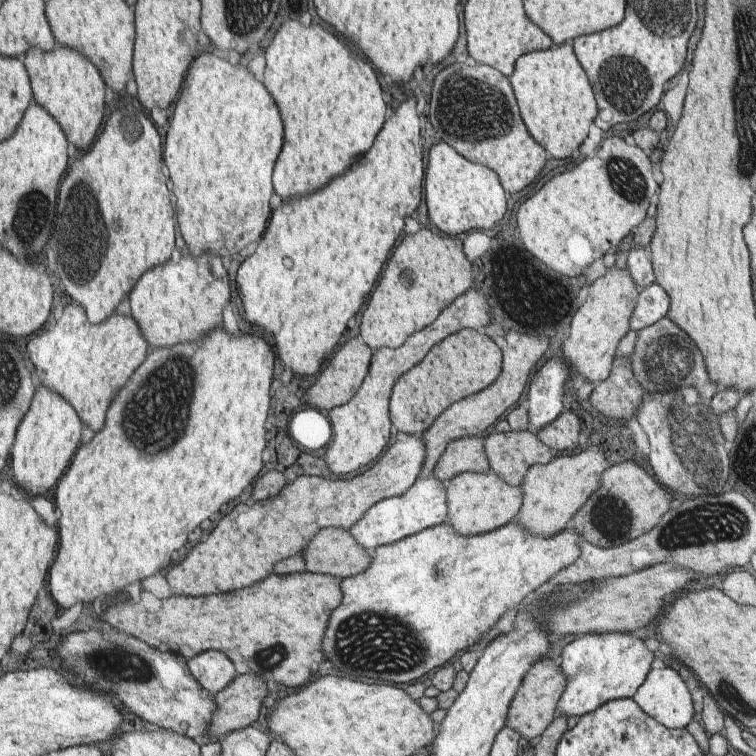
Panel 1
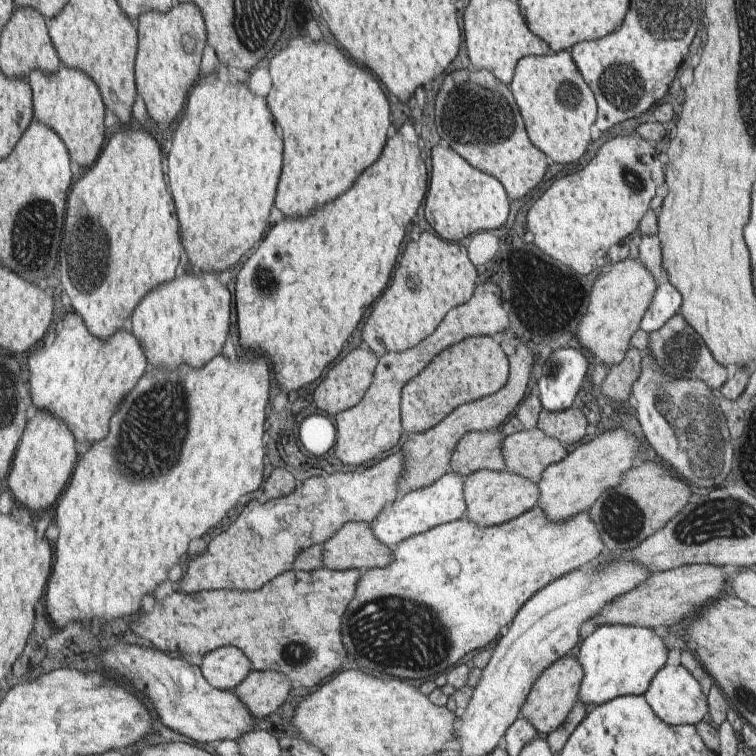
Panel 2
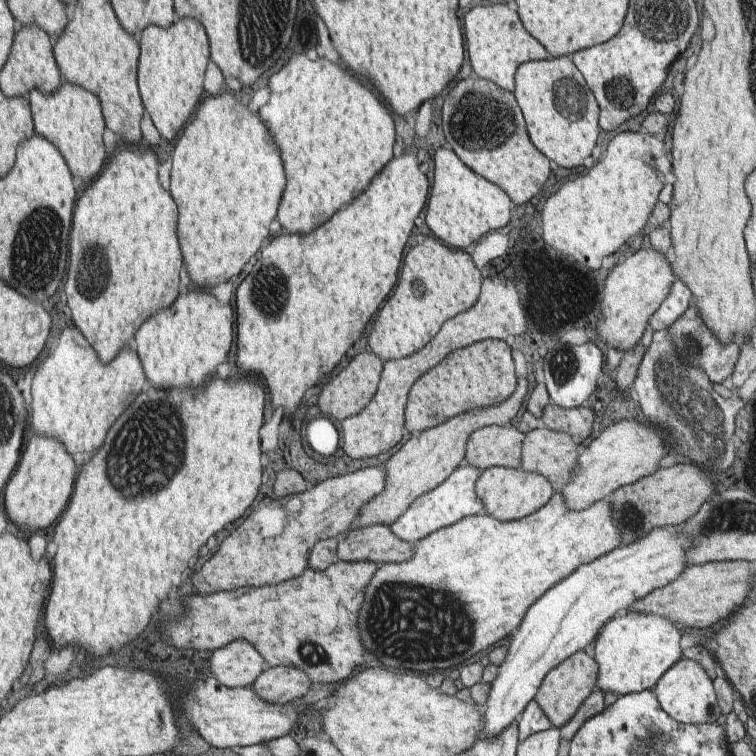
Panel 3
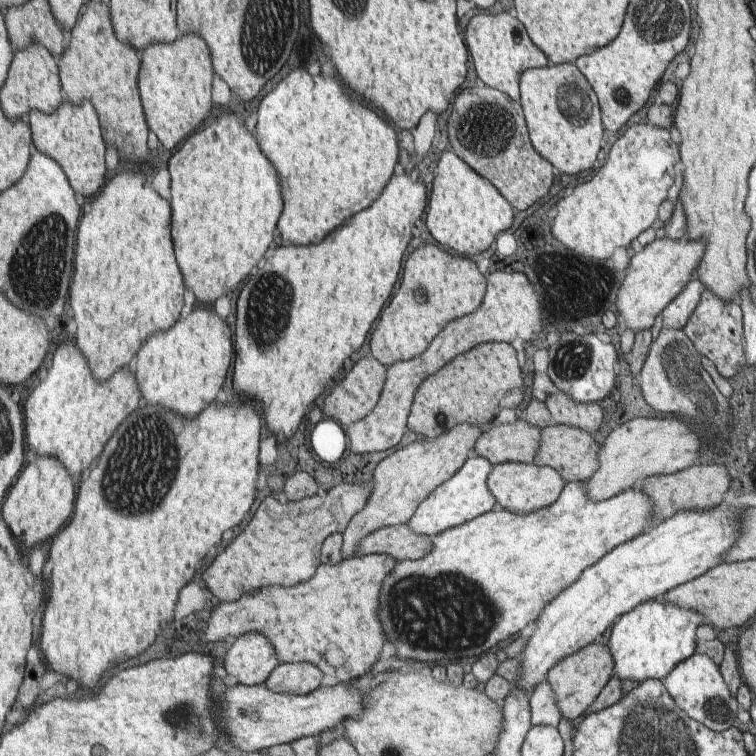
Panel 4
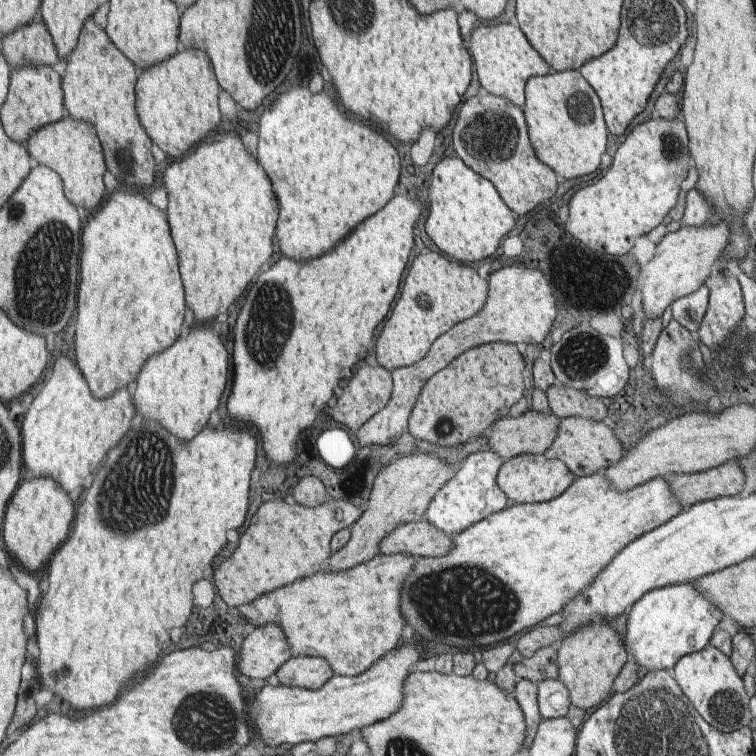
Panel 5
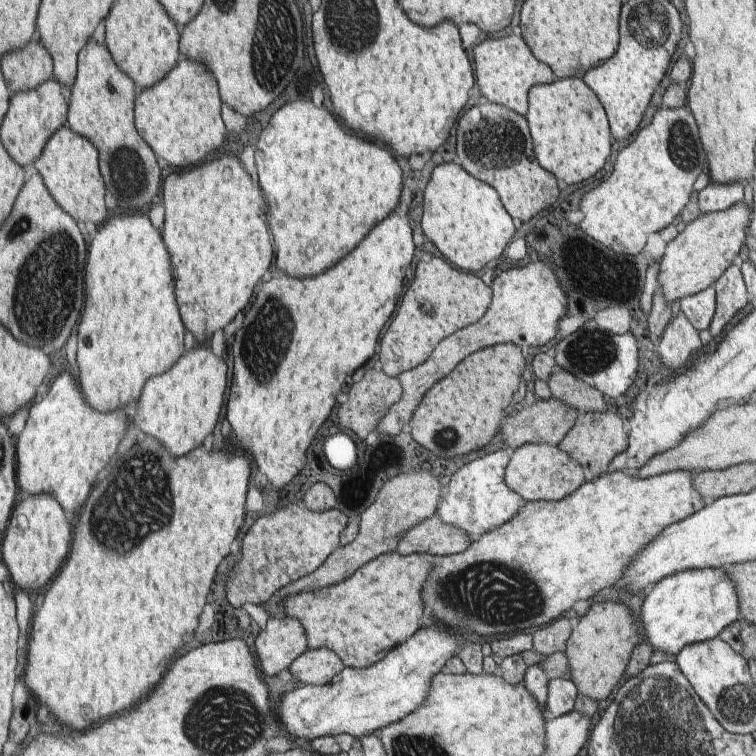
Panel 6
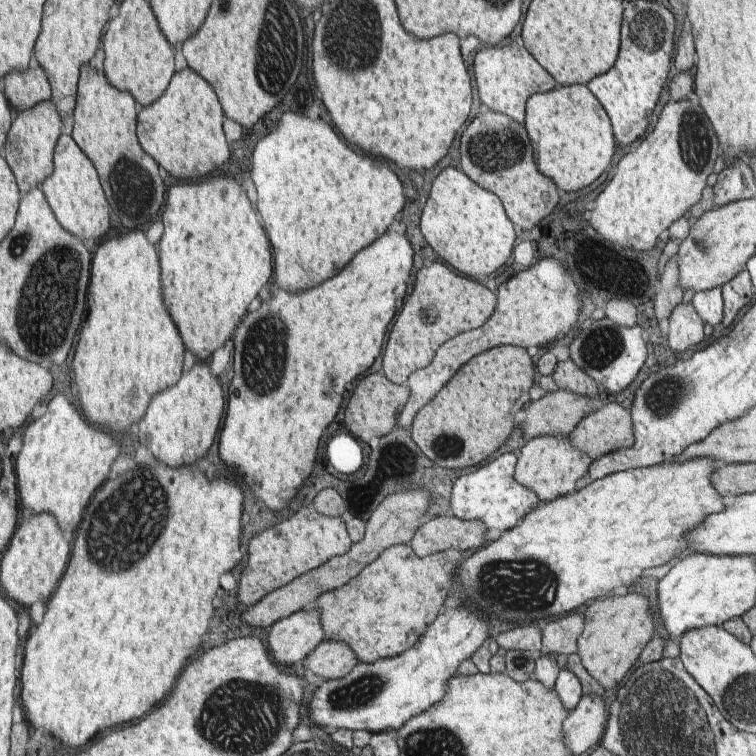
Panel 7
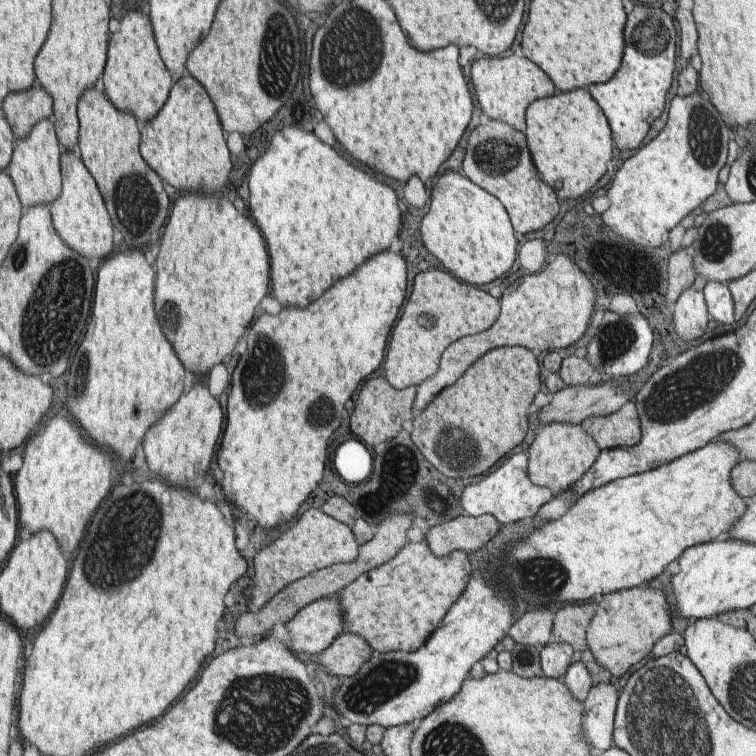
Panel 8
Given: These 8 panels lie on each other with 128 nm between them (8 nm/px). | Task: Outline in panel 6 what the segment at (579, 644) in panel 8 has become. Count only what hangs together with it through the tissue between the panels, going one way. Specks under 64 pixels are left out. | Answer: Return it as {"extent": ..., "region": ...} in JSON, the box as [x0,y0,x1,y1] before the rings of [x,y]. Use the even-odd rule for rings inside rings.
{"extent":[532,616,572,655],"region":[[[562,616],[559,620],[552,622],[550,626],[533,633],[532,642],[534,642],[534,646],[532,646],[532,649],[538,654],[545,655],[556,654],[556,652],[564,653],[566,642],[568,642],[572,631],[569,620]]]}

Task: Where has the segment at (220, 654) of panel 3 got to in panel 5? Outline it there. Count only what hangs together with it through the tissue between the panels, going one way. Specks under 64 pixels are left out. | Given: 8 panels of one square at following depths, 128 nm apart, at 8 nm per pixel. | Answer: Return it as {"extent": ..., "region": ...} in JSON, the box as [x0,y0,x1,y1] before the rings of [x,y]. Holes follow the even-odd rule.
{"extent":[239,624,293,680],"region":[[[276,624],[254,627],[246,635],[240,650],[239,673],[260,680],[270,678],[293,657],[293,648],[286,632]]]}

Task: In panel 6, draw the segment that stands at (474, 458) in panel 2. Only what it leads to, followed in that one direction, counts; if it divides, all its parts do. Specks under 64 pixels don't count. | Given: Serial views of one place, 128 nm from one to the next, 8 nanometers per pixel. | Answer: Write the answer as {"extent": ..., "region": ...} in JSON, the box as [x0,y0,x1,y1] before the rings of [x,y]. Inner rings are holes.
{"extent":[502,397,582,449],"region":[[[555,397],[538,399],[534,404],[527,405],[520,411],[515,411],[513,415],[506,419],[502,427],[504,444],[506,444],[507,448],[515,449],[526,444],[538,442],[557,446],[568,436],[581,413],[582,411],[579,411],[576,407]]]}

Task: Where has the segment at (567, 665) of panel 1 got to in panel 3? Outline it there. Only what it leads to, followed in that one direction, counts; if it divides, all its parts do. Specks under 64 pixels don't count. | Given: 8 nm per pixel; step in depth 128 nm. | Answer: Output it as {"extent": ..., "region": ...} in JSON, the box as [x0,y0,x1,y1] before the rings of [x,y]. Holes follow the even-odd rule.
{"extent":[595,611,680,695],"region":[[[628,611],[606,622],[596,638],[595,657],[598,666],[596,688],[602,693],[618,695],[652,691],[662,676],[680,658],[680,627],[660,615]]]}

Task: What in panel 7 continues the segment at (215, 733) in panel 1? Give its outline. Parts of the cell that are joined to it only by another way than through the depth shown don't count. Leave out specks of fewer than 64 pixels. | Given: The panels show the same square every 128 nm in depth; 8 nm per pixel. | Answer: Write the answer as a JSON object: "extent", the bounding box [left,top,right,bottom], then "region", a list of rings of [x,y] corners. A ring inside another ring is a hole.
{"extent":[302,640,359,681],"region":[[[324,640],[302,661],[304,668],[327,681],[339,679],[352,672],[359,663],[358,654],[346,642]]]}

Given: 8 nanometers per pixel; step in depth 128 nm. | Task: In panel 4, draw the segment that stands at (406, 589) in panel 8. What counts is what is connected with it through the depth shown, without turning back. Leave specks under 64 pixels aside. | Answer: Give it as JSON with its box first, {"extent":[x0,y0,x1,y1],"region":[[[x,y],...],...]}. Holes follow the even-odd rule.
{"extent":[198,554,398,682],"region":[[[388,554],[358,555],[342,559],[338,564],[324,564],[320,570],[317,569],[318,574],[314,574],[314,578],[300,582],[298,586],[266,586],[266,590],[244,594],[238,602],[220,602],[198,636],[202,642],[220,642],[228,636],[239,637],[250,632],[266,634],[266,638],[273,640],[281,663],[312,662],[326,676],[332,676],[338,682],[356,680],[370,670],[384,646],[386,638],[380,630],[382,620],[381,616],[378,618],[381,614],[381,610],[378,612],[378,592],[384,576],[392,573],[397,564],[398,561]]]}

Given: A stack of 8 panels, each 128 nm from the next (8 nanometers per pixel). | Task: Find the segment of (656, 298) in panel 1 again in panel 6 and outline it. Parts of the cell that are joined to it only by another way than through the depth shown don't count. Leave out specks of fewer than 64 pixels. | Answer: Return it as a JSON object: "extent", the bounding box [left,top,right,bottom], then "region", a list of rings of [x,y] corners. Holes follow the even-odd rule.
{"extent":[680,287,716,331],"region":[[[708,287],[700,293],[684,297],[680,302],[680,310],[698,331],[708,330],[716,312],[716,290]]]}

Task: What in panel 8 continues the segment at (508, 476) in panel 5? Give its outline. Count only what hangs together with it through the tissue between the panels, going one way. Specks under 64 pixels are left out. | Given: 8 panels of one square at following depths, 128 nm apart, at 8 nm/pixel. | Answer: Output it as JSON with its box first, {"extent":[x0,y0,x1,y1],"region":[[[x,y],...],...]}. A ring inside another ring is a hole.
{"extent":[527,422,602,496],"region":[[[568,422],[542,424],[527,452],[530,479],[538,486],[549,487],[555,495],[560,496],[564,490],[570,489],[570,486],[578,482],[582,475],[596,464],[601,453],[602,450],[597,440],[581,424]]]}

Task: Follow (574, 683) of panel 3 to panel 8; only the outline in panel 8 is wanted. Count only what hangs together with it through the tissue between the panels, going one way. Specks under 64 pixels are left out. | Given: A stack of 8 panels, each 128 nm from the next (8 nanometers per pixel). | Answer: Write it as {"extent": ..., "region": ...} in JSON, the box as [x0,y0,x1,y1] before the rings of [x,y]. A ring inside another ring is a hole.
{"extent":[586,585,672,678],"region":[[[641,585],[605,594],[586,628],[588,649],[604,670],[620,678],[631,672],[634,664],[648,658],[654,644],[672,632],[670,618],[670,606],[662,589]]]}

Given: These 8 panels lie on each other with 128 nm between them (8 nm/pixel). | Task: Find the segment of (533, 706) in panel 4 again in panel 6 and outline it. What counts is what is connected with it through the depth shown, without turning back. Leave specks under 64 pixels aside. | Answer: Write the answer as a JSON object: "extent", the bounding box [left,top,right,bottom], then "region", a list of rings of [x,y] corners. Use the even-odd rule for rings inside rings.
{"extent":[546,678,577,717],"region":[[[554,678],[548,683],[546,709],[549,716],[559,717],[574,710],[577,684],[571,678]]]}

